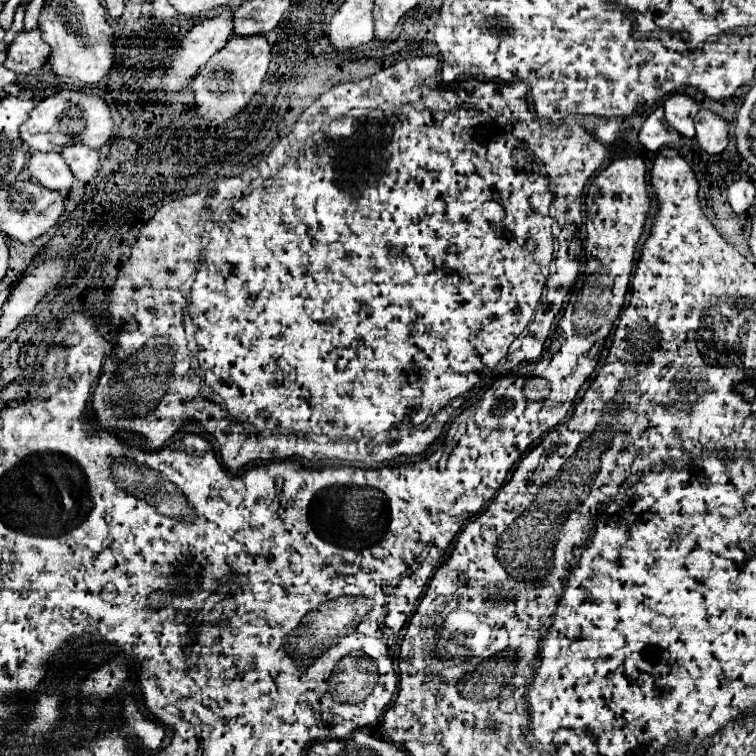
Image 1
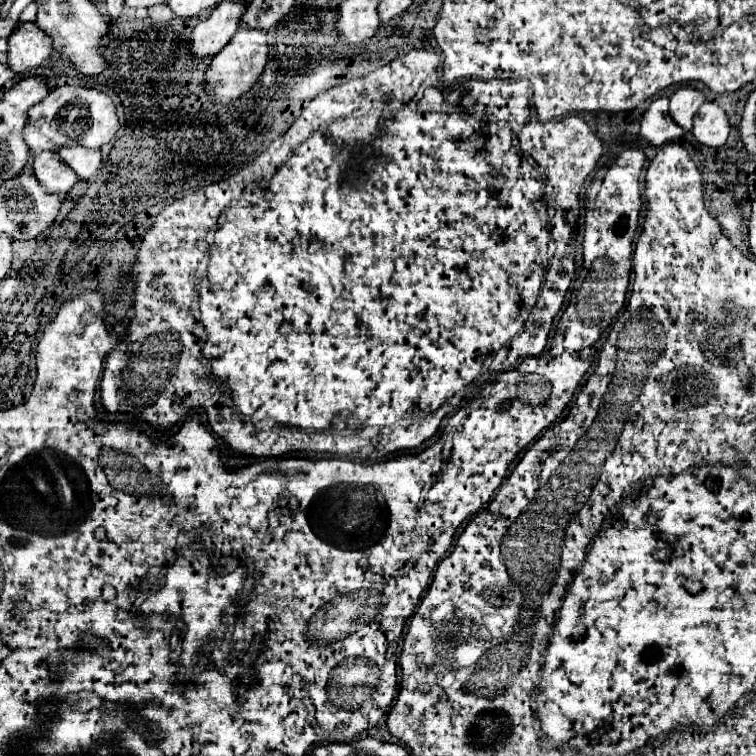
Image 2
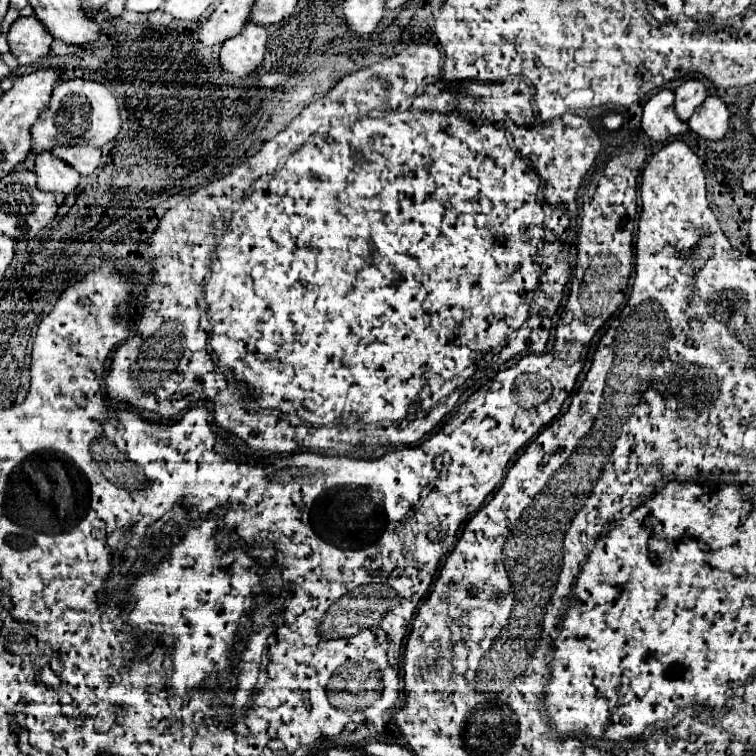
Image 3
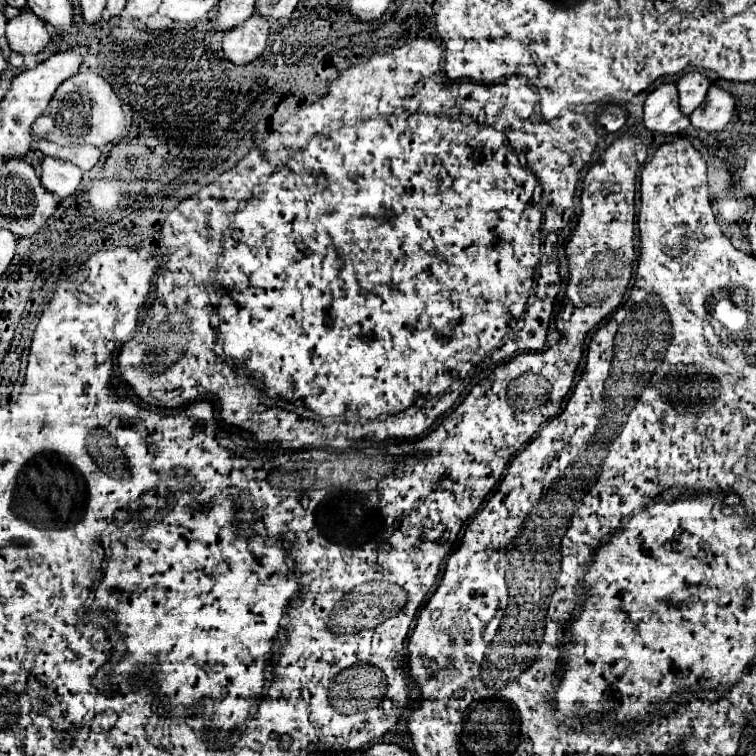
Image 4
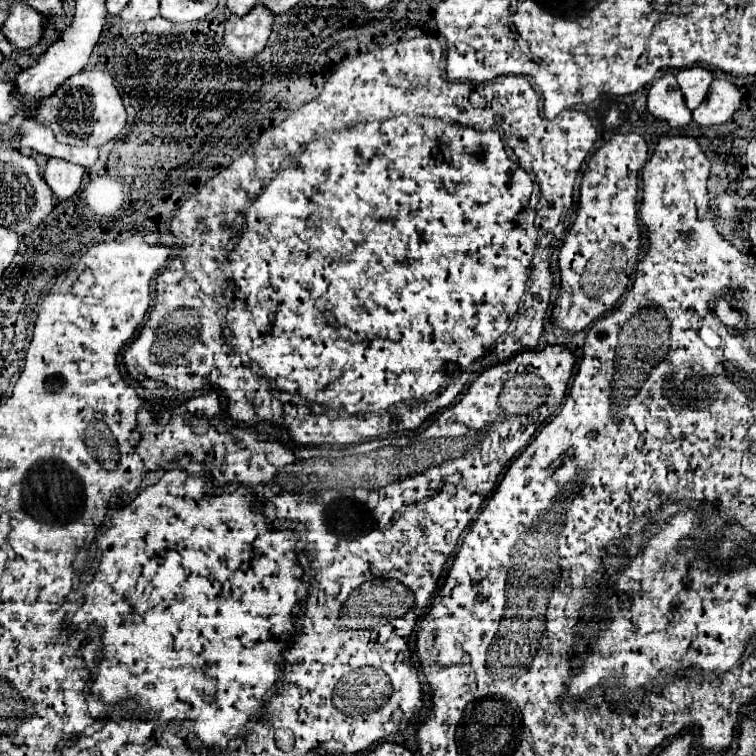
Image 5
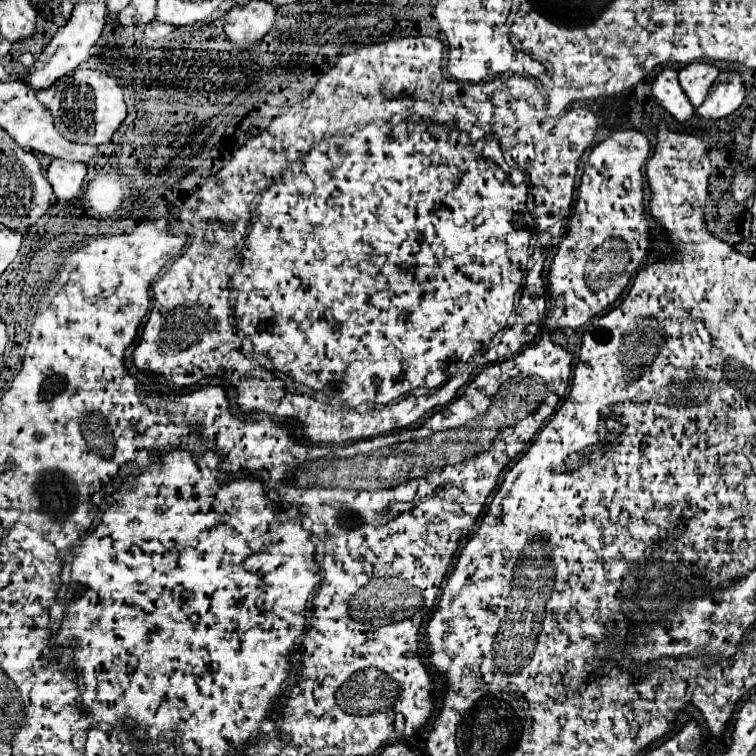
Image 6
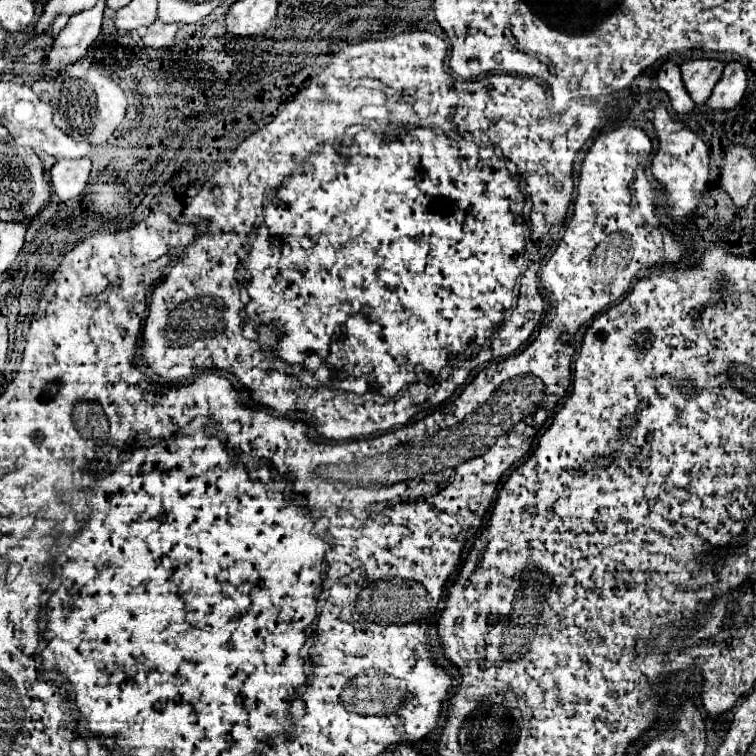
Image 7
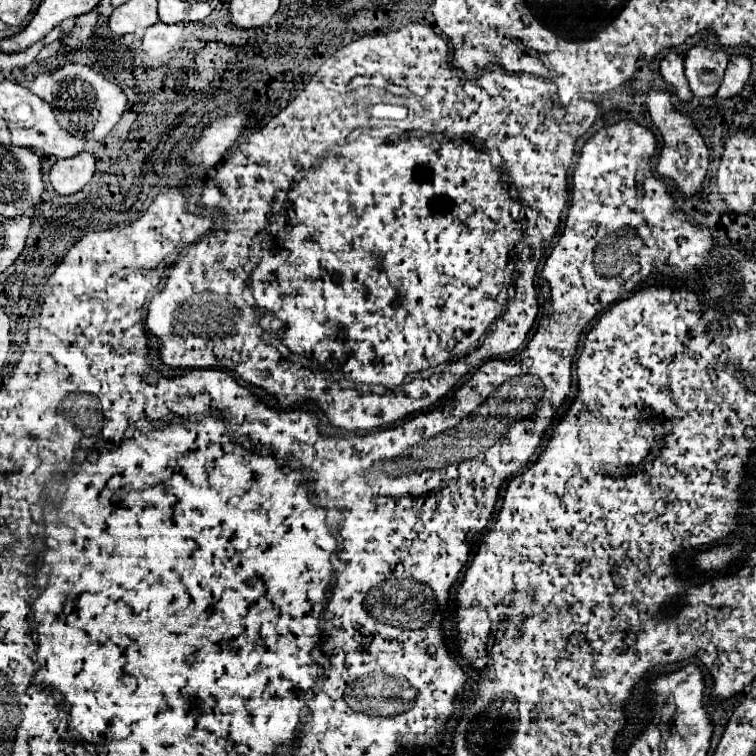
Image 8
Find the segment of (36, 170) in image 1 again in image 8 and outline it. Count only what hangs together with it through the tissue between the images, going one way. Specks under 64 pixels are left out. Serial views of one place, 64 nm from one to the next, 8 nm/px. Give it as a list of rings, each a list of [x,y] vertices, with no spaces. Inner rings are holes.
[[[82,152],[80,156],[58,160],[50,170],[50,182],[60,196],[72,196],[80,192],[94,176],[96,160],[92,154]]]

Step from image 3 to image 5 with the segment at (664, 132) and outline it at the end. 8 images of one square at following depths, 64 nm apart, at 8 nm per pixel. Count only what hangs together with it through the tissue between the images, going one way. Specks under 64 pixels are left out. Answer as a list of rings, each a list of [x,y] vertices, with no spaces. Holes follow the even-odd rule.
[[[664,74],[650,86],[648,114],[658,122],[666,122],[670,128],[686,126],[692,120],[692,112],[684,108],[684,98],[672,74]]]

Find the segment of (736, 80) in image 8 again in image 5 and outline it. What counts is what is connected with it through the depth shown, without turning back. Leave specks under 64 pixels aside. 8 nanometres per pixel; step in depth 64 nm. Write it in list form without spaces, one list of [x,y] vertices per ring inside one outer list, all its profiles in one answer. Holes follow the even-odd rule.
[[[716,78],[708,90],[706,100],[692,112],[692,120],[700,126],[718,126],[732,118],[740,108],[740,90],[724,78]]]

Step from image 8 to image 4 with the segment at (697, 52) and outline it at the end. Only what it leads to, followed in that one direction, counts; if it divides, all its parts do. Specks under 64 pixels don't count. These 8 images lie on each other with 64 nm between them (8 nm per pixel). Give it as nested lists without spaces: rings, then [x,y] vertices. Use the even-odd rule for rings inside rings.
[[[688,72],[682,78],[678,78],[676,86],[680,94],[680,110],[682,114],[690,116],[696,110],[696,106],[700,106],[700,102],[704,100],[710,82],[700,72]]]

